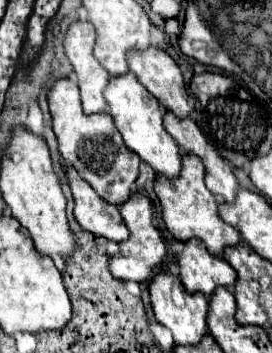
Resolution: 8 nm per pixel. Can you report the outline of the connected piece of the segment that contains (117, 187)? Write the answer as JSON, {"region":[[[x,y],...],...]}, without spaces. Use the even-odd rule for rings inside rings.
{"region":[[[72,79],[56,81],[48,91],[48,103],[54,123],[54,133],[58,137],[60,155],[68,165],[72,165],[92,189],[112,205],[122,205],[134,193],[134,181],[140,175],[140,157],[124,147],[122,135],[108,113],[84,115],[80,103],[80,89]]]}

